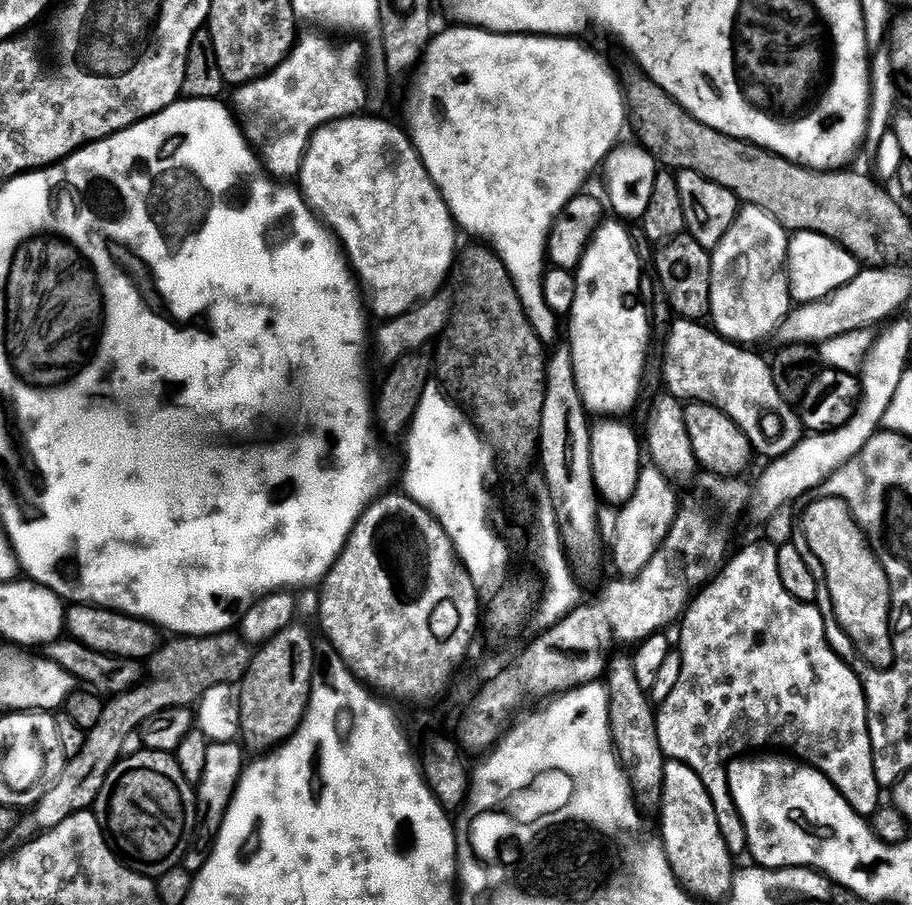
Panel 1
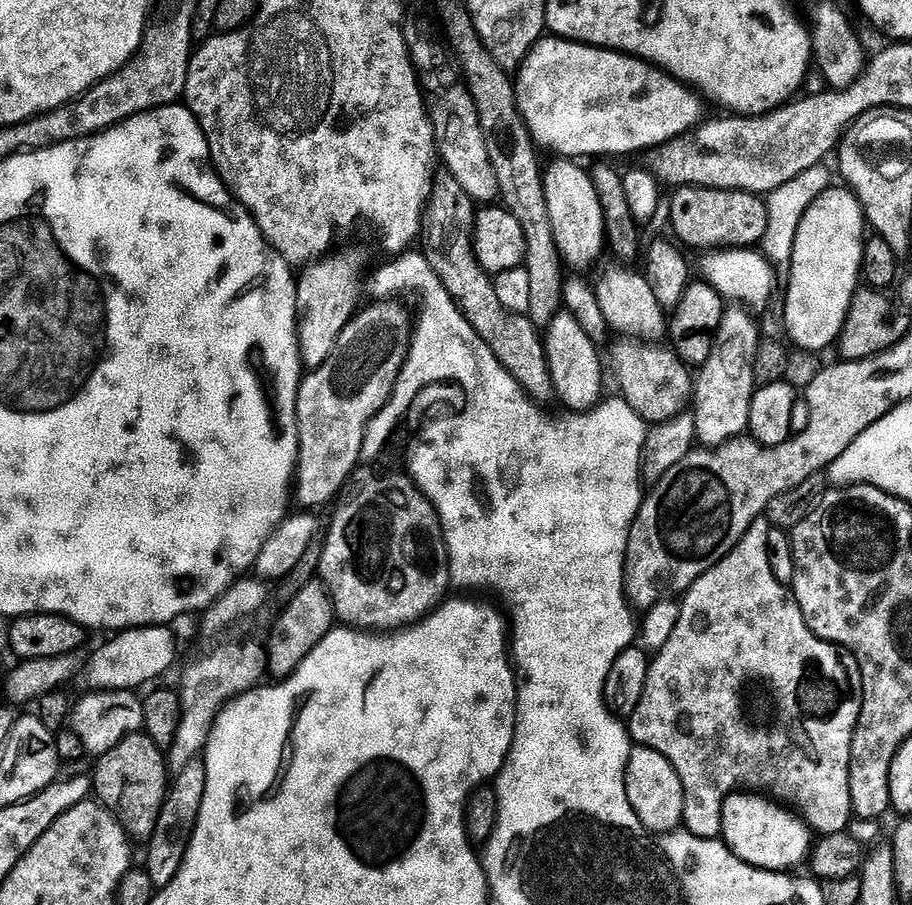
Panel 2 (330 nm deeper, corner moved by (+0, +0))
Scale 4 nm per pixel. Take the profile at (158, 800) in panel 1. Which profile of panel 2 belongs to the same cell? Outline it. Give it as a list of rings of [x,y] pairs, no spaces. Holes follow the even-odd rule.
[[[138,731],[118,742],[118,746],[107,752],[99,764],[100,769],[96,772],[96,778],[104,790],[103,803],[118,813],[133,837],[151,837],[160,820],[160,811],[163,810],[170,793],[170,764],[166,759],[165,749],[155,744],[151,736]]]

